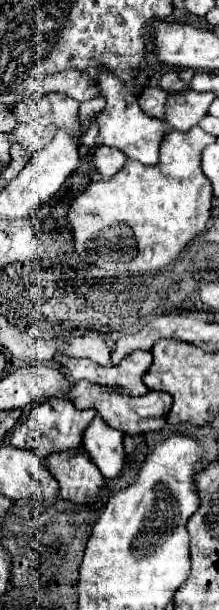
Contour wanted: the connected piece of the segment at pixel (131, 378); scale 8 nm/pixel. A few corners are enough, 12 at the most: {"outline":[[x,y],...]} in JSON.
{"outline":[[150,351],[128,353],[120,365],[56,353],[74,381],[88,379],[128,395],[148,391],[142,377]]}

